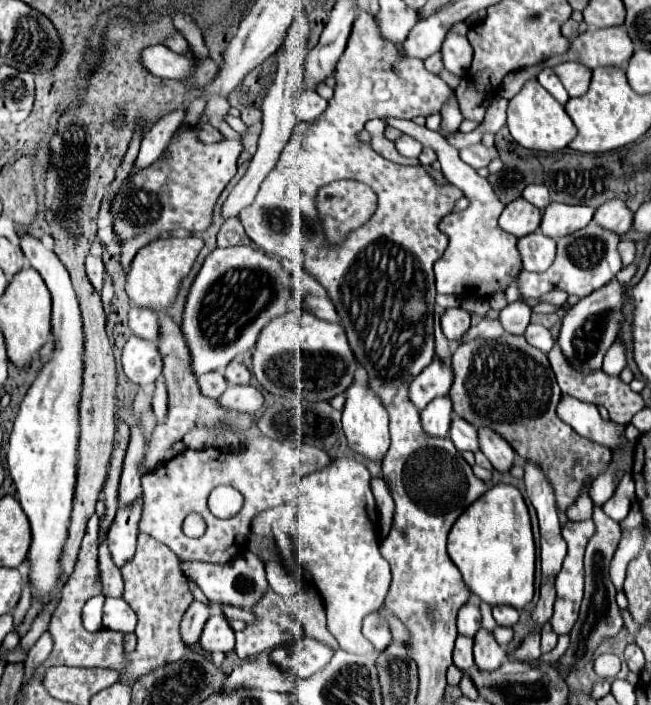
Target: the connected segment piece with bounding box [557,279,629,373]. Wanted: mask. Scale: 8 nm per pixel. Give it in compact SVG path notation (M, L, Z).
M613 279L611 283L583 297L577 305L569 307L567 315L563 317L563 325L561 325L561 333L557 341L565 357L575 365L575 369L583 373L601 369L605 351L613 345L613 341L617 339L617 333L621 331L621 323L623 323L621 307L623 307L625 297L629 297L629 289L623 287L617 279Z

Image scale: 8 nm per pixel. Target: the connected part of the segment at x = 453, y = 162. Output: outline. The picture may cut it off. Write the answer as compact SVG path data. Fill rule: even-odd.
M423 129L419 133L419 141L423 147L431 147L441 163L441 171L445 173L445 177L449 179L449 183L453 183L455 187L459 187L463 191L463 195L469 199L469 207L465 211L455 211L449 213L447 217L443 217L443 221L439 221L439 231L443 231L449 239L449 245L443 253L443 257L435 263L435 279L437 279L437 293L451 293L451 295L481 295L481 297L491 297L497 293L505 293L505 289L509 287L509 283L513 281L513 277L517 277L523 269L521 265L521 257L517 251L517 237L511 233L505 233L499 225L497 219L503 211L503 203L499 201L499 197L495 195L491 183L483 177L477 175L475 169L471 169L469 165L463 165L459 151L439 133Z

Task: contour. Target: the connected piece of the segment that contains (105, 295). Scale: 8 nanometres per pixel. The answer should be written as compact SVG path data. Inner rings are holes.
M106 278L104 287L101 291L101 299L106 316L110 312L110 303L113 296L114 296L114 290L113 290L112 281L110 278Z

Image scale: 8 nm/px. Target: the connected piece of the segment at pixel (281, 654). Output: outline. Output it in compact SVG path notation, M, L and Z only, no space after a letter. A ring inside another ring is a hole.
M305 637L301 641L295 641L293 645L281 645L271 653L271 661L287 671L291 671L295 677L309 677L315 671L319 671L327 661L331 661L335 649L329 645Z

